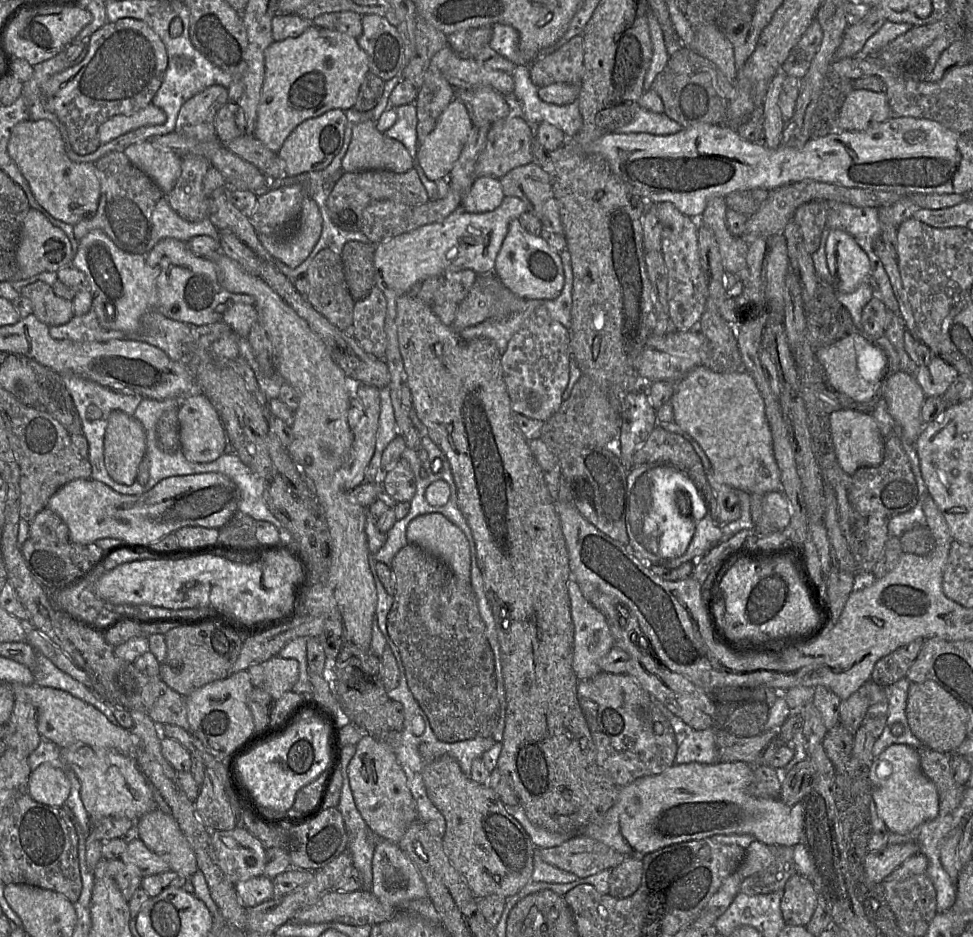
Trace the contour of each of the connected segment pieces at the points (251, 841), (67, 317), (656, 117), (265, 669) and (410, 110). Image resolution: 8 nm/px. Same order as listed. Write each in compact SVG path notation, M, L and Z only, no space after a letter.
M243 826L211 831L210 837L216 863L232 885L264 875L266 848Z
M42 281L23 287L19 296L32 302L33 314L48 326L66 324L75 316L72 301L57 296L52 287Z
M640 108L629 122L618 127L613 132L669 135L677 133L682 128L679 123L670 119L665 113L656 113Z
M278 655L251 666L247 671L253 686L269 693L274 700L292 691L299 679L299 663L295 659Z
M415 103L394 108L397 120L383 134L401 142L408 150L412 160L418 161L417 150L417 114Z

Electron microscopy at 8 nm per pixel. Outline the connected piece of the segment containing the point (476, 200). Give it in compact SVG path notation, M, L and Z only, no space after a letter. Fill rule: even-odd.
M483 176L476 178L464 195L460 208L469 213L482 213L496 209L504 199L500 180Z

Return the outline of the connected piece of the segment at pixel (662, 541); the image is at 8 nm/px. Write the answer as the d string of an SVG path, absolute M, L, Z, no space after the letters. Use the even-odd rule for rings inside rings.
M644 463L632 467L627 472L624 520L629 537L627 547L634 555L646 563L662 565L667 568L677 568L685 562L695 562L723 540L721 525L713 519L708 511L706 502L694 481L687 473L670 463ZM678 491L686 492L690 498L692 512L689 516L682 515L676 506L675 495Z

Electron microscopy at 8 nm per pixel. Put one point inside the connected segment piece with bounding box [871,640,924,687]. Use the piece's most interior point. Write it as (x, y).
(894, 666)

